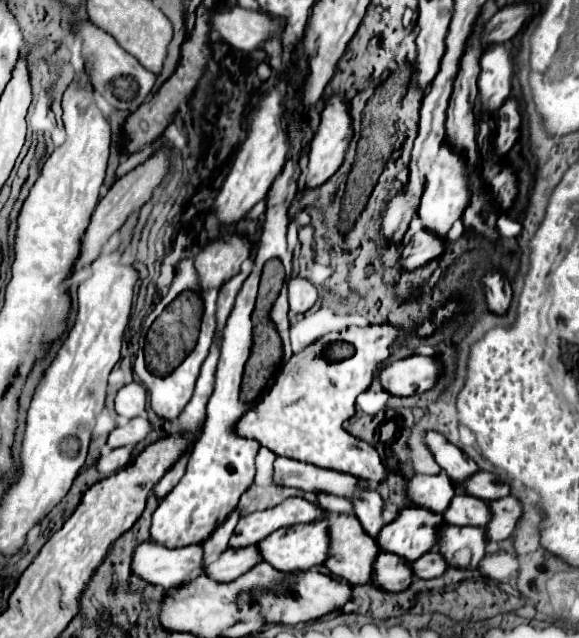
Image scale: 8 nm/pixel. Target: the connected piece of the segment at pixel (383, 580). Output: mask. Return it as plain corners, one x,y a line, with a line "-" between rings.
378,553
372,563
370,585
382,591
404,591
414,581
408,561
398,559
398,555

